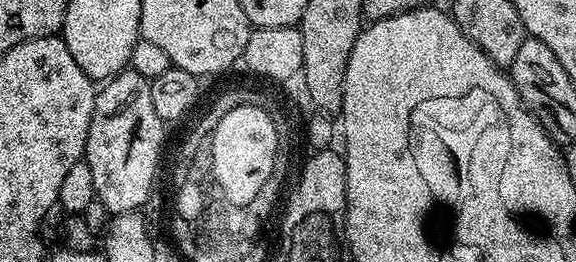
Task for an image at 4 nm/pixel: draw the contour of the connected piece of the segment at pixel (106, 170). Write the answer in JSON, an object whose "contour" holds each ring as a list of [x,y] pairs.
{"contour":[[[133,71],[119,73],[98,91],[85,143],[83,159],[87,166],[91,166],[91,179],[95,181],[95,199],[110,214],[144,209],[144,204],[153,192],[153,179],[157,176],[157,163],[161,160],[161,147],[165,144],[167,124],[159,118],[159,114],[155,114],[155,105],[151,103],[151,83]]]}

